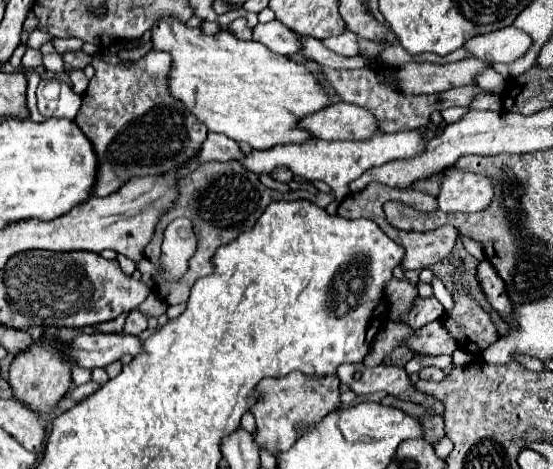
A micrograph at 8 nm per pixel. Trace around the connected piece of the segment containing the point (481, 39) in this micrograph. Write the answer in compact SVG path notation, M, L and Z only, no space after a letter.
M511 25L507 29L499 29L469 39L465 43L465 49L469 49L473 57L481 59L485 65L495 65L495 63L511 63L523 57L531 45L533 39L525 31L519 31L517 27Z

